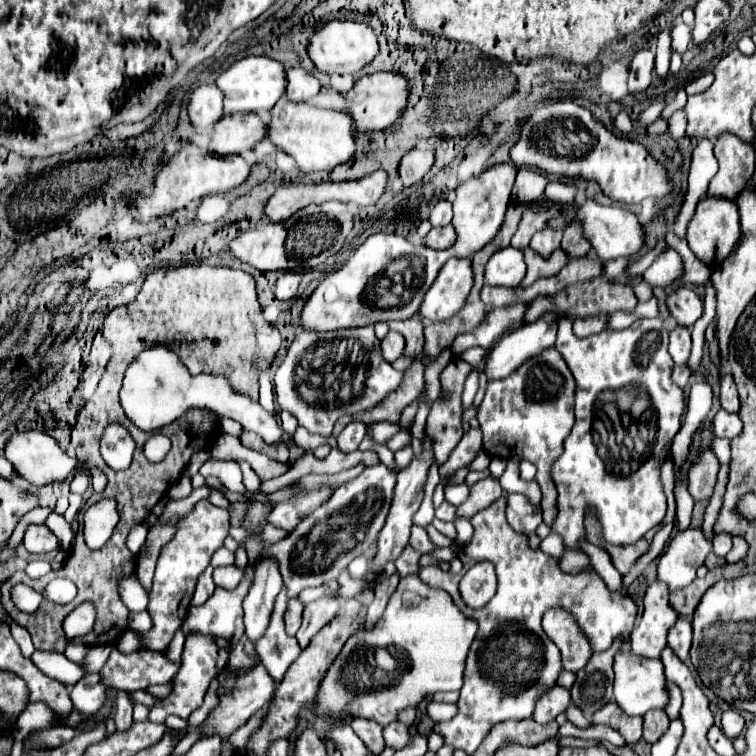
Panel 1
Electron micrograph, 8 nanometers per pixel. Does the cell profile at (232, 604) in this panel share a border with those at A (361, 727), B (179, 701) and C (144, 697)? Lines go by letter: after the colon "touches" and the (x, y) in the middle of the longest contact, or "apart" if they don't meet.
A: apart
B: touches (202, 633)
C: apart

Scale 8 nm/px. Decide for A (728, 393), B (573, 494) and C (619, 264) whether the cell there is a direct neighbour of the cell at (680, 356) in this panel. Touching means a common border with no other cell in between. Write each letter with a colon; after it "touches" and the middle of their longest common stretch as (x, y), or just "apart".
A: apart
B: touches (668, 350)
C: apart

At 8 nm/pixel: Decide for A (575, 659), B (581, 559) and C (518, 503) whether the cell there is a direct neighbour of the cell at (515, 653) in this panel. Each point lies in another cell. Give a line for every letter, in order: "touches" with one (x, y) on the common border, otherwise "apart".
A: touches (553, 641)
B: touches (570, 573)
C: touches (508, 523)

